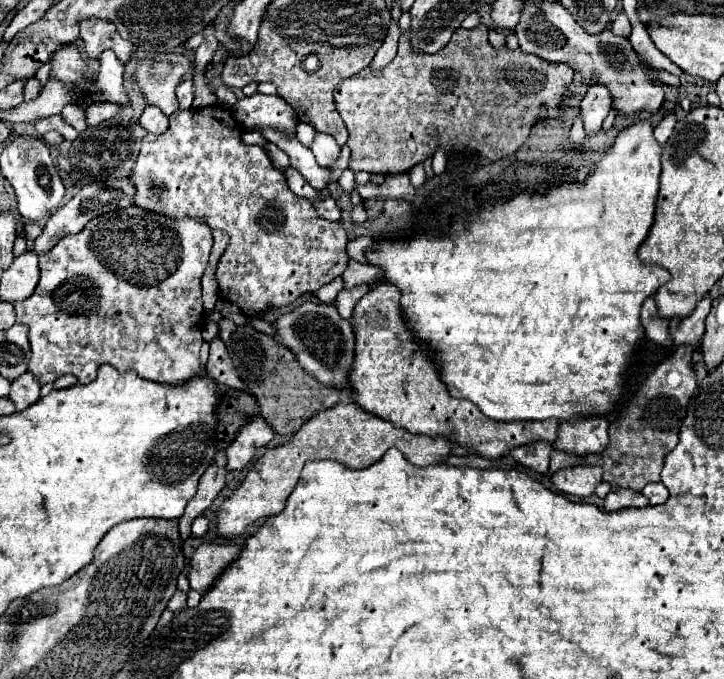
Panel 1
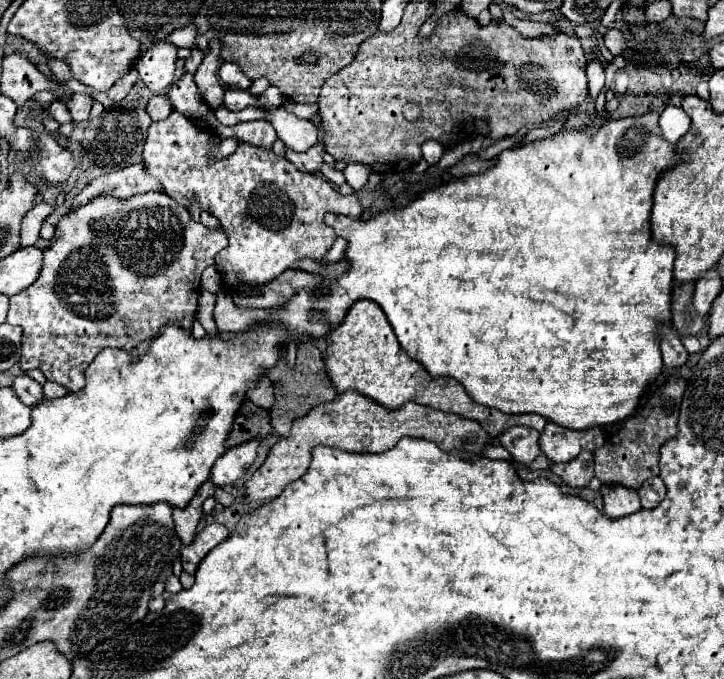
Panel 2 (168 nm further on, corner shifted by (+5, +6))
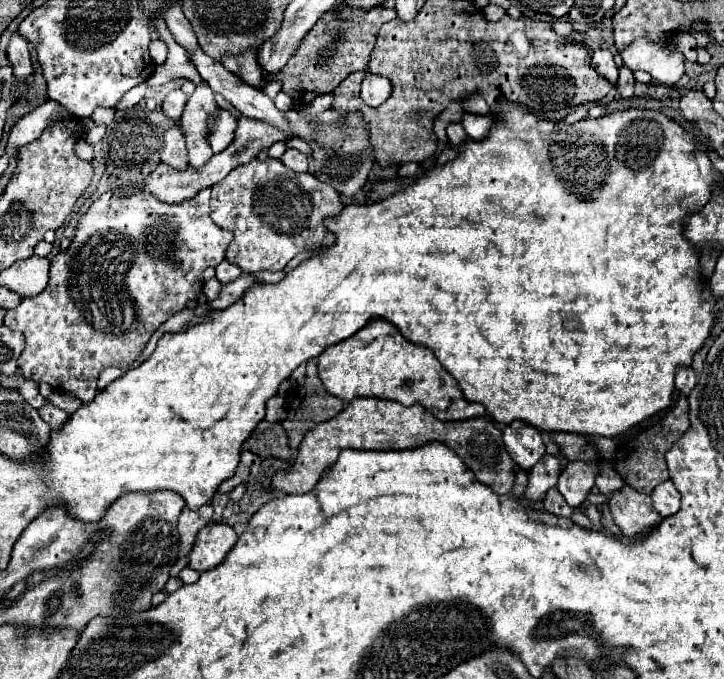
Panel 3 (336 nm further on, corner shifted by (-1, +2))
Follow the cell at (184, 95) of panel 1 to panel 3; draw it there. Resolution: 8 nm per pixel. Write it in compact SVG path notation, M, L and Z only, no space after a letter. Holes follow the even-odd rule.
M167 4L163 18L165 18L165 22L167 22L169 32L175 36L175 40L177 40L181 46L185 46L187 50L191 50L193 46L197 46L197 38L195 38L193 30L191 30L189 20L183 16L181 6L177 6L177 4L171 4L171 6L169 6L169 4Z

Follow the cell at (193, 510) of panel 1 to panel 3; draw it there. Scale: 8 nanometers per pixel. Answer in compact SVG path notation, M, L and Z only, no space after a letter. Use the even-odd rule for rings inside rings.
M201 506L197 510L191 508L183 508L181 516L179 516L179 556L187 556L189 550L193 548L193 542L197 538L197 532L211 524L211 516L213 516L213 508L211 506Z

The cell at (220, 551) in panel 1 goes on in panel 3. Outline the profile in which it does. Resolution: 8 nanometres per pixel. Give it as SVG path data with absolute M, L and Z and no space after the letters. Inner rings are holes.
M213 522L197 534L195 546L189 554L189 566L197 572L205 572L215 568L227 552L235 546L237 534L229 524L223 522Z

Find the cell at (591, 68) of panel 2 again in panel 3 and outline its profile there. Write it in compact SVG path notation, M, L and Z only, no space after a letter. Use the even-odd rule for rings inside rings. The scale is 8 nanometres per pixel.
M595 50L591 58L591 66L605 76L609 82L617 84L617 66L613 62L613 52L611 50Z

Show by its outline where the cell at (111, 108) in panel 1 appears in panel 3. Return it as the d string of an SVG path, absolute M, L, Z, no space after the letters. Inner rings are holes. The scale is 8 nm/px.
M96 108L91 115L95 125L108 126L114 119L115 112L111 108Z

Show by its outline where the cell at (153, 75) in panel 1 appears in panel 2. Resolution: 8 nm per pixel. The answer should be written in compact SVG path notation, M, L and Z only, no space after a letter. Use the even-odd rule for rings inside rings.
M190 74L182 75L177 83L172 85L169 100L177 112L187 114L191 118L205 118L209 114L209 108L203 104Z

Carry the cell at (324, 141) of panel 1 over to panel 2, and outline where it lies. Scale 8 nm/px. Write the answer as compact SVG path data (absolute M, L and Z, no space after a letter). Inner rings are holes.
M271 108L271 124L277 136L295 152L307 152L321 140L319 128L309 120L299 120L293 114L287 114L283 108Z

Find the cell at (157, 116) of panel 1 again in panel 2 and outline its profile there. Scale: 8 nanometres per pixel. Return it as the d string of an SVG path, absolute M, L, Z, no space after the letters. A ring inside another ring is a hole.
M153 96L151 100L149 100L149 104L147 104L147 114L151 116L151 120L153 122L159 122L159 120L165 120L169 114L171 114L171 110L173 110L173 106L167 102L167 96Z

